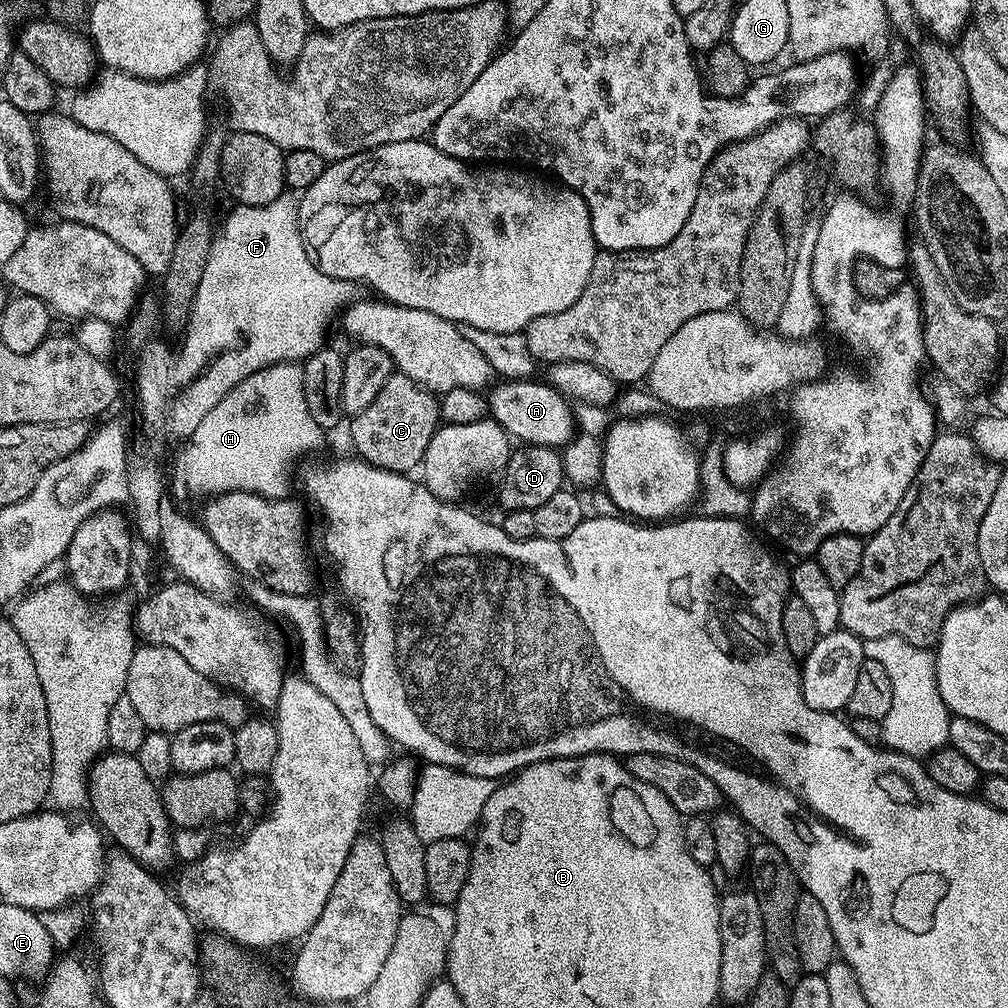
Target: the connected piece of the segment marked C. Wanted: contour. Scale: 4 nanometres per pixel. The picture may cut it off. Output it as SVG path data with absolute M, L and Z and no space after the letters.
M393 374L380 387L374 402L351 417L355 455L376 468L411 473L411 468L419 469L423 465L426 446L430 446L430 438L441 420L440 405L433 393L415 384L409 376Z

